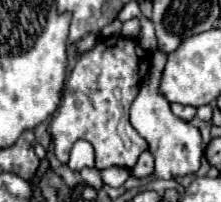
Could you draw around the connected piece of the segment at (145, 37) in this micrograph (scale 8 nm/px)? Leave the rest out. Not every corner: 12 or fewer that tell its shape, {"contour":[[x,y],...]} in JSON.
{"contour":[[141,16],[137,42],[149,52],[157,50],[153,22]]}

